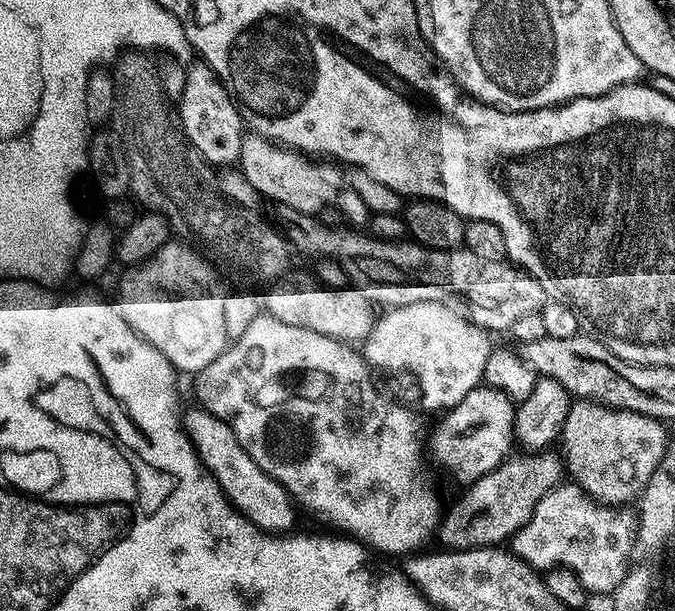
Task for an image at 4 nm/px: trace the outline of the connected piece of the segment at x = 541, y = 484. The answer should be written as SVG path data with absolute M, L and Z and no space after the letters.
M528 450L523 454L509 455L497 468L463 489L460 501L449 512L447 509L439 526L438 538L444 542L445 549L500 546L526 526L538 502L561 483L566 465L552 450Z

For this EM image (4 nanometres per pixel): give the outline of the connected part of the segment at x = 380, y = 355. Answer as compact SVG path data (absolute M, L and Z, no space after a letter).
M416 300L413 304L392 308L367 333L362 355L373 369L413 372L420 379L425 406L450 409L462 402L470 390L481 387L486 358L490 358L494 347L493 337L465 313L464 316L440 300Z

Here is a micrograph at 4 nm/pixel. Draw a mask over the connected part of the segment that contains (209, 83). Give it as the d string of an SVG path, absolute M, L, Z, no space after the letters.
M198 60L187 67L184 92L178 101L179 122L188 143L215 167L233 165L240 157L244 123L235 100L211 67Z

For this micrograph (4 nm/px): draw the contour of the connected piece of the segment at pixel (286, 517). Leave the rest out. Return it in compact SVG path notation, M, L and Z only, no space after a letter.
M199 406L193 408L193 412L189 416L187 413L182 422L192 439L192 444L196 447L201 465L220 483L220 488L228 495L229 504L233 504L243 516L264 532L287 533L293 527L291 524L295 522L297 512L287 490L277 480L265 474L258 466L258 462L254 462L254 458L246 454L246 450L242 450L238 438L234 438L234 430L230 430L226 422L214 418Z

